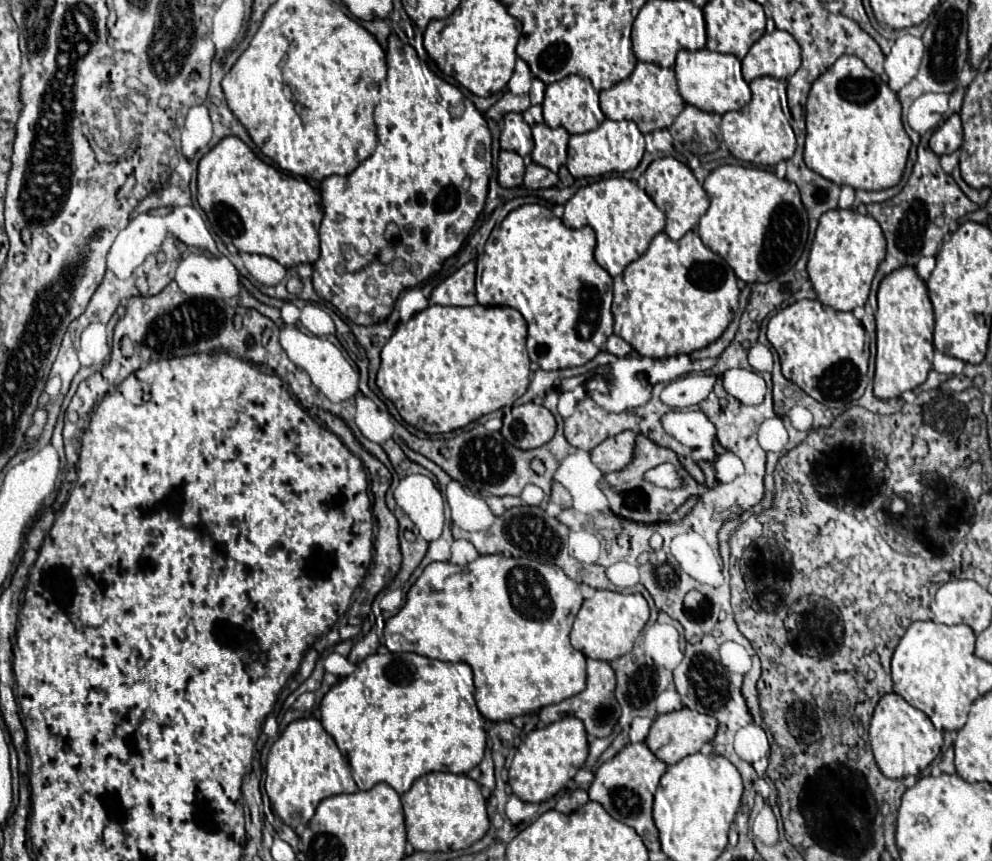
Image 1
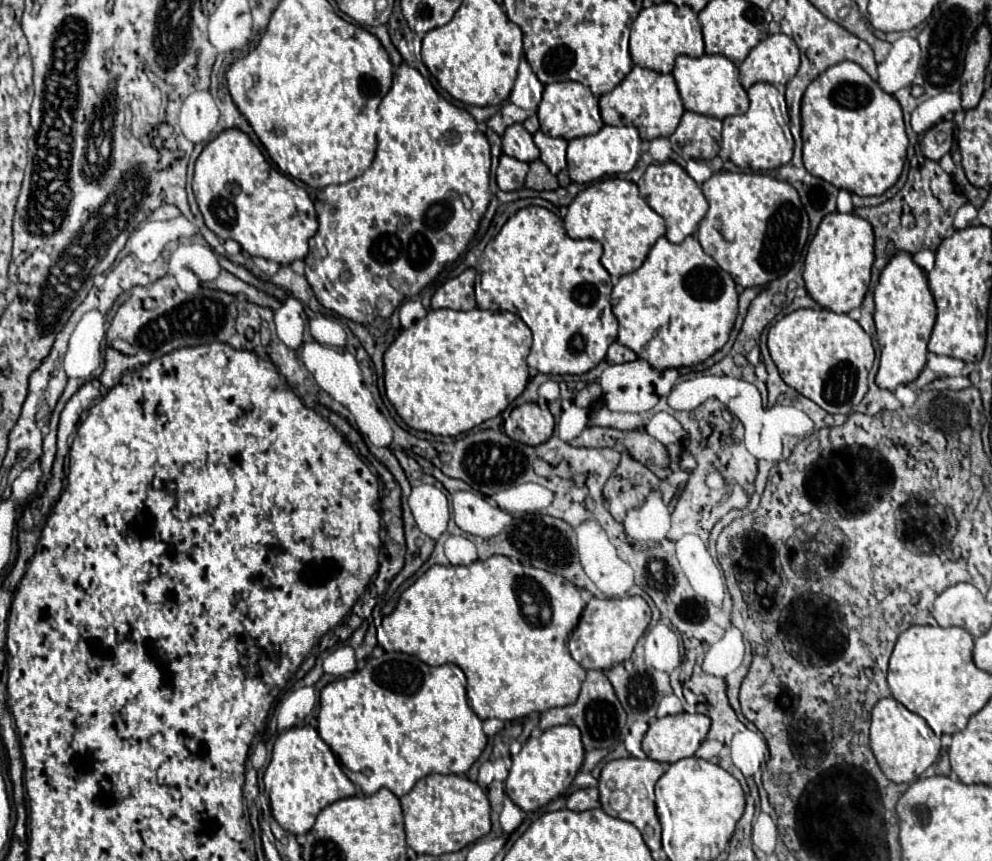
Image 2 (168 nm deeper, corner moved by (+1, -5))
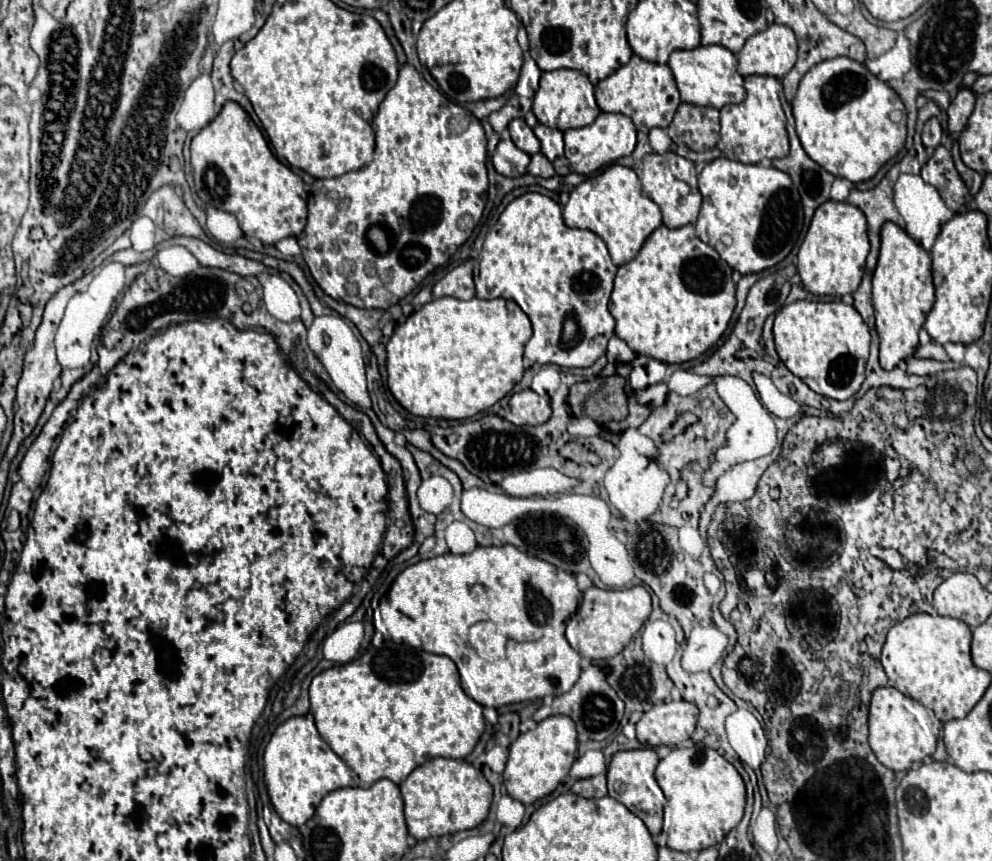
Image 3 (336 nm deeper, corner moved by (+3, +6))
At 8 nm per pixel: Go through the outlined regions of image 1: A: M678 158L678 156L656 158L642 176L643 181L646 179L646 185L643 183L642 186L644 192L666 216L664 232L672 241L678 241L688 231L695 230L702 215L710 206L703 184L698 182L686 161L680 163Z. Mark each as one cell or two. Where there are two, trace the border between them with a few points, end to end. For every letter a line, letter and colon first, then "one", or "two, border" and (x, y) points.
A: one

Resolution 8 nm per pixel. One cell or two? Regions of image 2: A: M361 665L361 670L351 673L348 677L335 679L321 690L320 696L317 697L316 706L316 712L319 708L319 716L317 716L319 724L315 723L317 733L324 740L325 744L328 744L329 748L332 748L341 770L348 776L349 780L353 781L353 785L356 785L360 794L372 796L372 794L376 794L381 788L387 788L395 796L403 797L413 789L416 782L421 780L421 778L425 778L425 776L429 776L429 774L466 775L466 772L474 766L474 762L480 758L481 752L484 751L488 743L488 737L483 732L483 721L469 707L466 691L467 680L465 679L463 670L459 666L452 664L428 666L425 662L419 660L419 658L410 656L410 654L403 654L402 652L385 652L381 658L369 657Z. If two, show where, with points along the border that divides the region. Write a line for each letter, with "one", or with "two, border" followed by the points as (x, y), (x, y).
A: one

